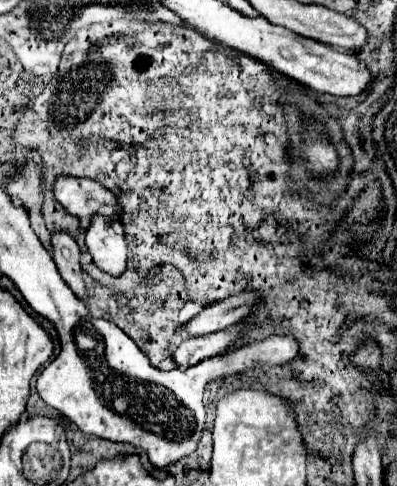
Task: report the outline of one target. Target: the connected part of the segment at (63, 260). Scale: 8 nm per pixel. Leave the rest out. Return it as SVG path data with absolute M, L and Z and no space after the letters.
M58 230L58 234L54 232L50 234L50 244L52 244L52 258L62 278L74 290L74 294L78 294L78 298L84 298L86 290L84 290L84 280L82 280L82 268L78 262L80 248L76 240L70 238L70 234Z

